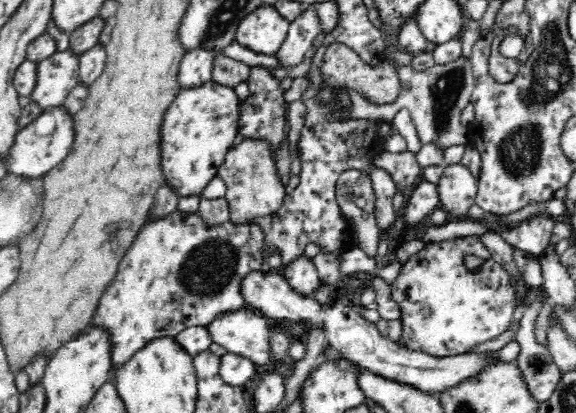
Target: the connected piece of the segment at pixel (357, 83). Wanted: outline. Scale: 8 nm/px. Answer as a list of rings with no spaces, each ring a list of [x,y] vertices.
[[[334,42],[325,51],[323,56],[322,74],[327,82],[325,90],[319,94],[321,102],[333,102],[335,100],[335,88],[351,88],[359,96],[363,96],[367,102],[376,105],[391,105],[401,92],[402,80],[399,77],[399,68],[392,64],[388,58],[379,59],[375,64],[368,64],[357,51],[341,42]]]

